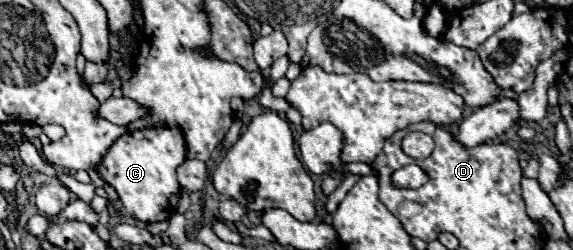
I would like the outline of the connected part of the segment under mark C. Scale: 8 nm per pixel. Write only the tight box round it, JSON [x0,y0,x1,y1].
[97,126,187,224]

